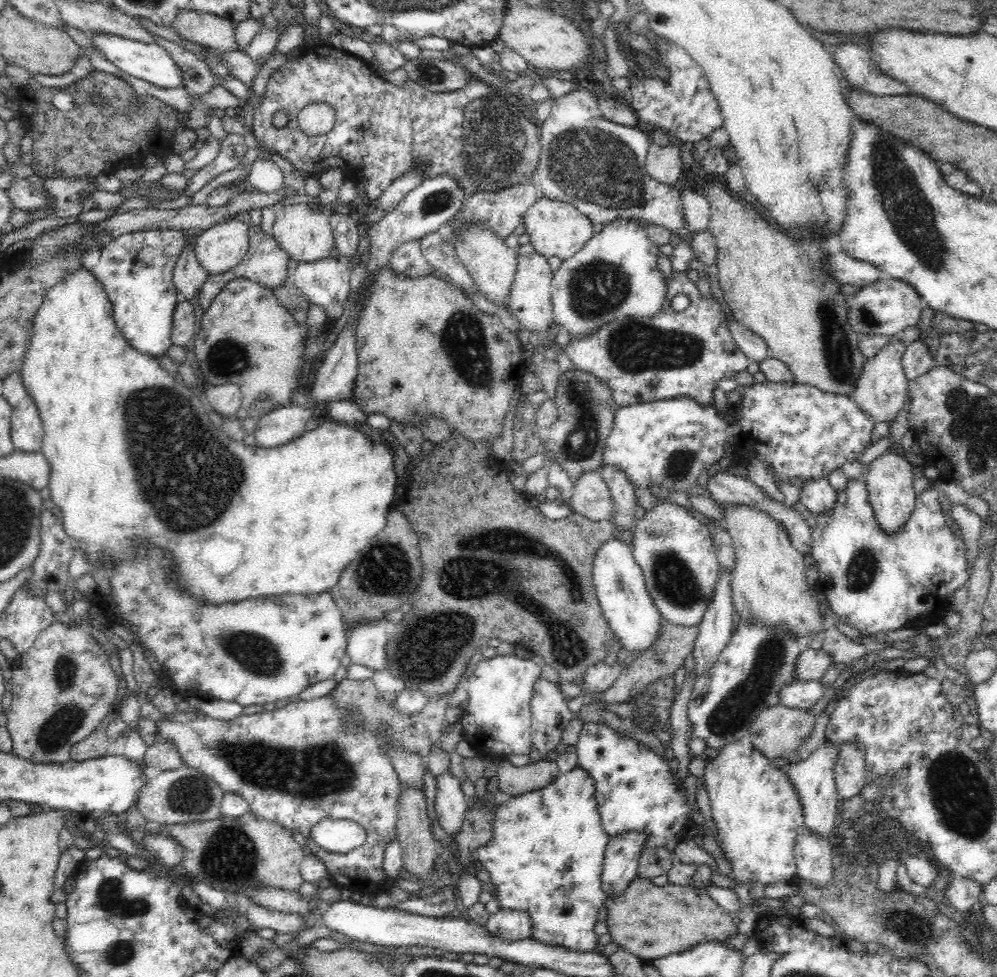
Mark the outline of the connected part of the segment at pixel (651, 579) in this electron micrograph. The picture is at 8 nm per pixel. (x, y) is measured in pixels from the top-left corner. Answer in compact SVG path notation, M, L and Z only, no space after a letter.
M657 500L656 508L637 520L630 547L646 589L662 620L675 627L698 626L722 576L709 527L677 504Z

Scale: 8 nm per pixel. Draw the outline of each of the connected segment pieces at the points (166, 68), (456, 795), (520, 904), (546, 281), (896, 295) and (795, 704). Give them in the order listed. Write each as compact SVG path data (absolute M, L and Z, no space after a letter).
M92 33L90 37L91 46L104 55L108 62L112 62L121 73L146 80L152 86L158 87L160 90L178 88L183 86L182 72L170 58L165 48L157 43L146 44L142 41L130 40L117 35L106 33Z
M450 770L441 774L437 778L434 804L436 822L453 841L461 831L467 804L468 798L462 793L458 779L450 775Z
M577 766L570 772L560 772L544 788L518 794L507 804L495 806L492 838L472 854L489 873L494 885L492 898L498 901L499 909L518 910L530 916L530 940L581 954L594 954L600 949L595 927L606 900L601 889L601 876L609 838L600 822L594 792L594 779L584 769Z
M536 251L528 256L517 255L517 261L517 273L508 298L509 311L524 330L545 336L547 331L555 324L550 298L552 271L550 271L546 257L542 257Z
M881 275L878 280L862 286L852 297L848 295L844 307L846 307L846 323L858 333L858 336L882 335L895 338L899 337L908 326L916 326L922 313L923 302L906 281Z
M794 681L790 684L786 684L784 688L778 688L778 698L780 698L780 703L794 710L804 710L807 711L814 706L825 690L822 689L822 685L819 681Z

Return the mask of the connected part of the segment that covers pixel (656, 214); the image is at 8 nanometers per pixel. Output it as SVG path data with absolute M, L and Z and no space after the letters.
M576 85L568 94L554 100L547 119L539 128L541 155L537 168L538 180L542 186L542 194L550 200L572 204L592 224L612 223L618 219L646 220L652 226L662 226L671 235L678 237L689 246L694 234L686 229L684 209L680 192L675 187L668 187L650 177L646 171L645 160L649 151L651 138L644 127L630 128L616 124L603 117L597 98L588 88Z

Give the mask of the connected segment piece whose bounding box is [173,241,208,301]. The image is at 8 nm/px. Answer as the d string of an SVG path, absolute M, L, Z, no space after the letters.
M189 241L187 247L180 253L178 262L174 267L173 283L176 287L177 294L182 294L185 300L191 301L199 295L200 289L206 282L208 273L202 270L196 255L194 255L194 247Z

